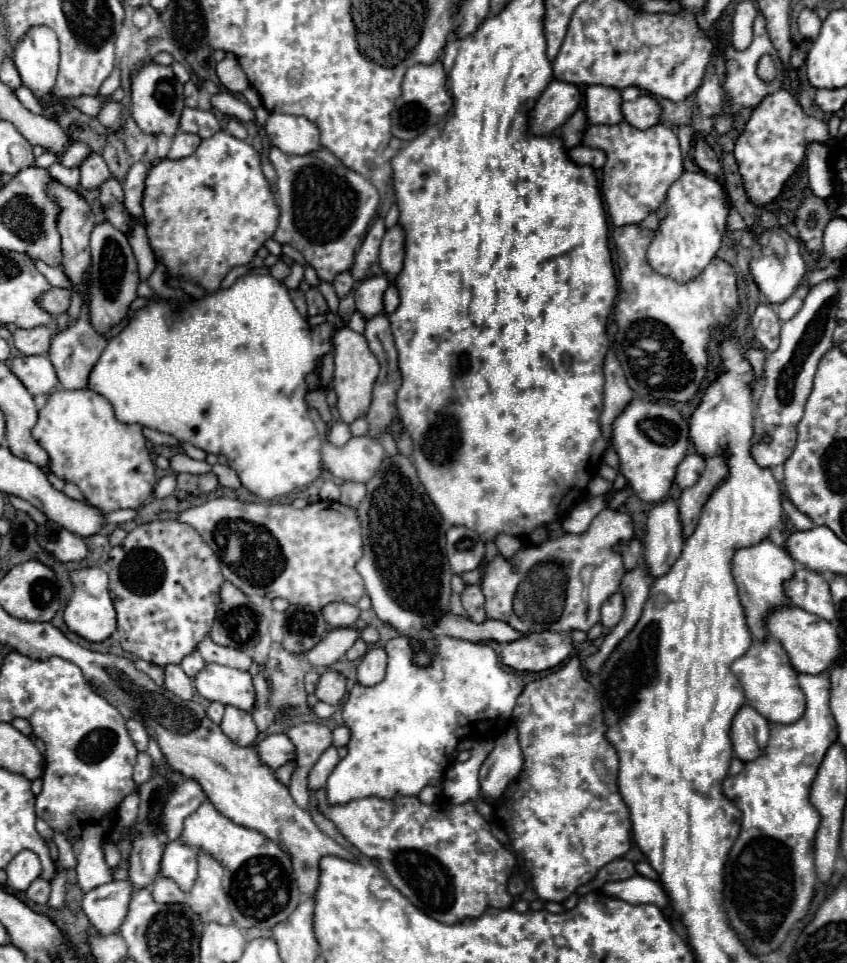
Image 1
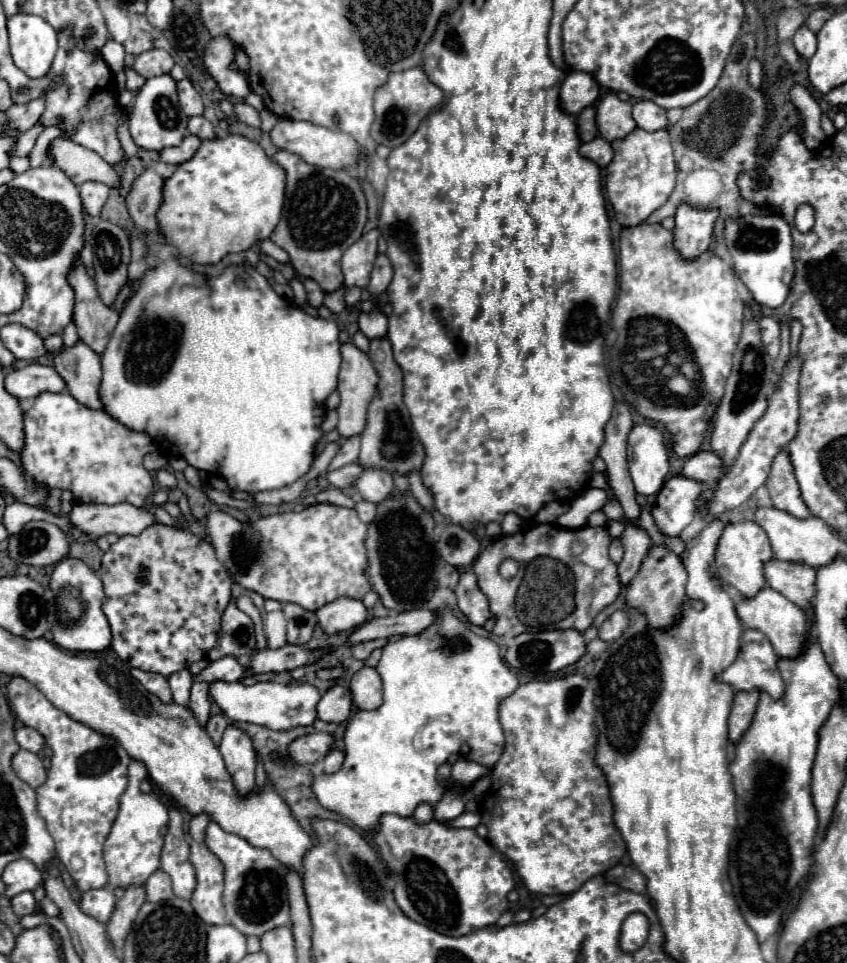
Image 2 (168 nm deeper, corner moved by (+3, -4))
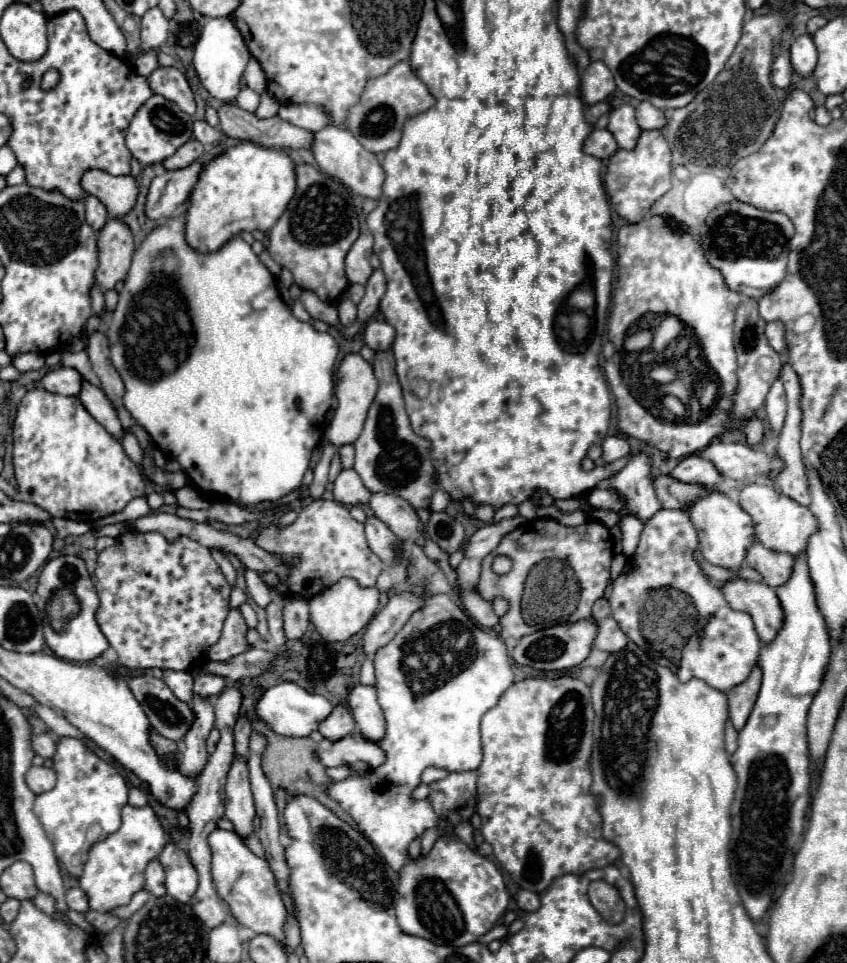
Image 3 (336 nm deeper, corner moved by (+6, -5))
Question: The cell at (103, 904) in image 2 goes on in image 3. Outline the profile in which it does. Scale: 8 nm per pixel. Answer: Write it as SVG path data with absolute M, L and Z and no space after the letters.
M74 887L66 893L66 903L72 911L78 911L78 913L84 913L84 911L90 911L90 905L88 905L88 897L86 893L80 889L80 887Z

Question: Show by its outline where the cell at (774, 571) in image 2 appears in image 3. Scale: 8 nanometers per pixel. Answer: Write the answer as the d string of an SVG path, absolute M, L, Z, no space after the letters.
M756 541L748 549L746 563L762 575L764 583L768 583L770 587L776 589L776 587L784 585L788 581L788 577L792 575L794 557L786 555L786 553L774 553Z

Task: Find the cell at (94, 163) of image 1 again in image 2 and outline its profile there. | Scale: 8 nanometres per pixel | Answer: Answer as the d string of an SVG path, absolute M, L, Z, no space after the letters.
M87 182L87 184L79 186L79 194L83 198L83 206L85 206L87 214L91 214L93 218L99 218L101 216L101 208L107 202L109 188L105 184Z

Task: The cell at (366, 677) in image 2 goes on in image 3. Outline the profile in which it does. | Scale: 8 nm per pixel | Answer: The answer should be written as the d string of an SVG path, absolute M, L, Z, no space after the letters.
M354 685L348 695L348 709L366 739L380 741L384 737L384 715L378 705L376 689L372 685Z

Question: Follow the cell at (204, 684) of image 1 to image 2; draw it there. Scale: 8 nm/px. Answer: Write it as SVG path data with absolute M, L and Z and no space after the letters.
M213 682L209 686L211 698L221 706L229 720L251 722L267 726L271 730L291 730L297 726L311 726L317 718L317 702L321 694L315 686L303 684L277 684L277 682L257 682L253 686L243 686L241 682Z

